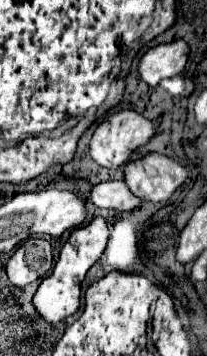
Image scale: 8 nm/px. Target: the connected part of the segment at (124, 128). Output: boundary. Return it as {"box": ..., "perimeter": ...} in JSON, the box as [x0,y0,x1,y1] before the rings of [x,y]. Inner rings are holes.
{"box":[91,110,155,168],"perimeter":[[[135,110],[109,114],[91,138],[91,158],[105,168],[121,168],[133,160],[137,148],[155,136],[155,126]]]}

